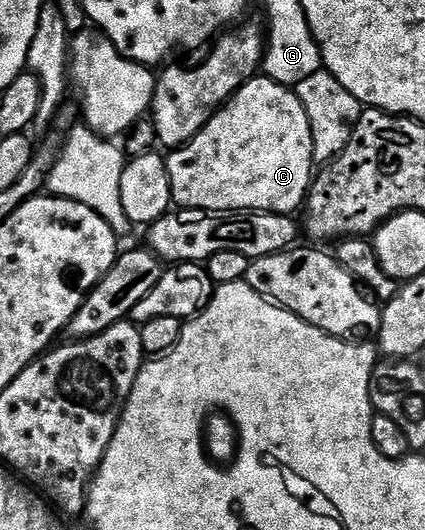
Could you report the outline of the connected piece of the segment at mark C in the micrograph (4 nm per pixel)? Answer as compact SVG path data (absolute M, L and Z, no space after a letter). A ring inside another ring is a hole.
M258 76L250 80L247 84L239 87L235 93L229 97L228 102L213 115L207 125L190 142L183 146L178 146L172 151L173 155L168 155L169 179L171 180L171 192L173 202L178 207L186 210L232 210L234 212L252 212L262 210L268 214L296 215L304 207L306 198L309 197L309 187L313 185L315 177L315 163L313 161L313 141L311 140L311 124L307 120L307 112L303 112L303 104L299 96L288 86L281 86L275 80L264 76Z

